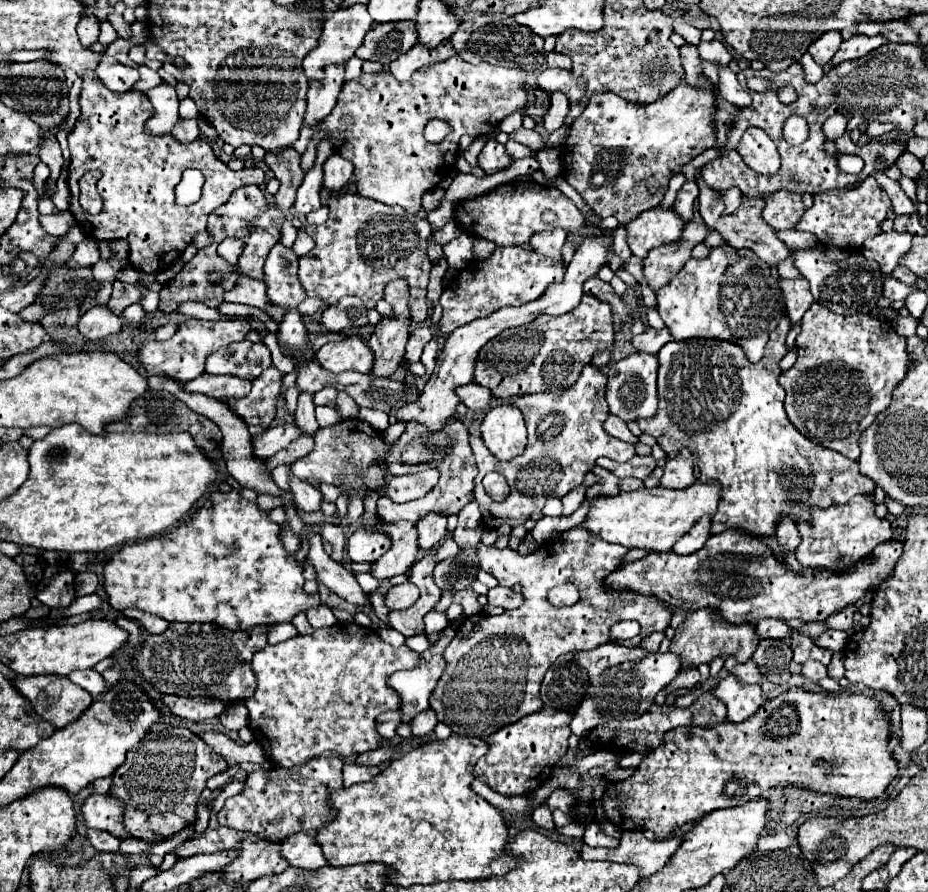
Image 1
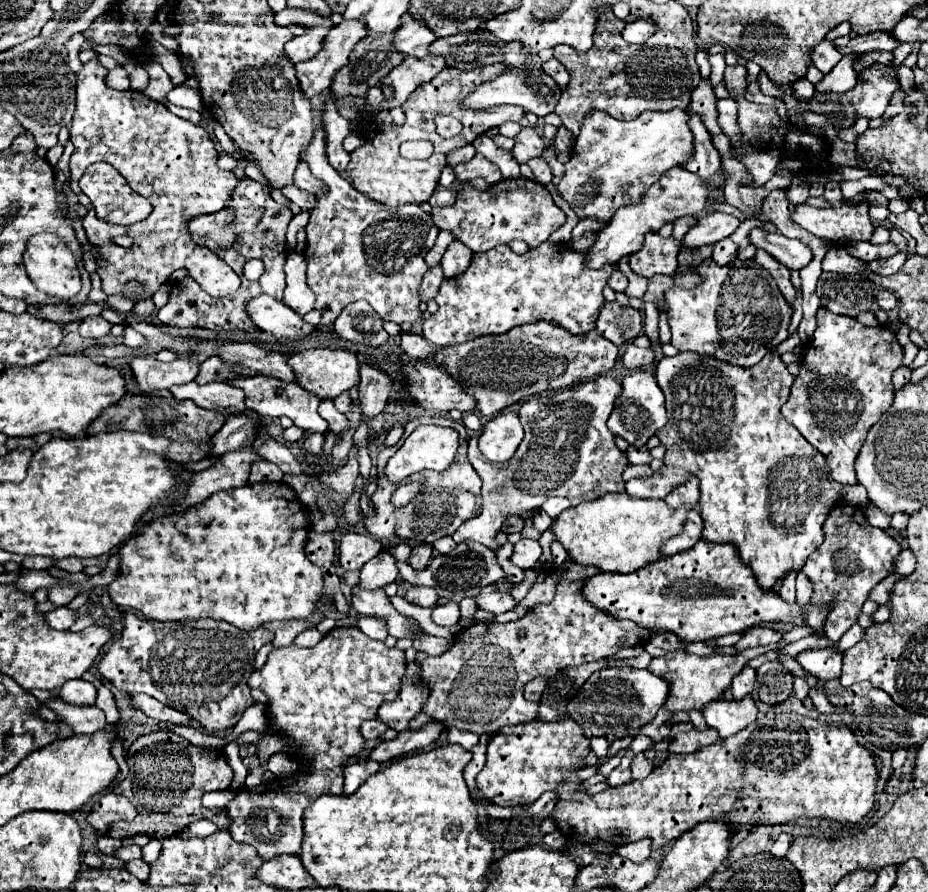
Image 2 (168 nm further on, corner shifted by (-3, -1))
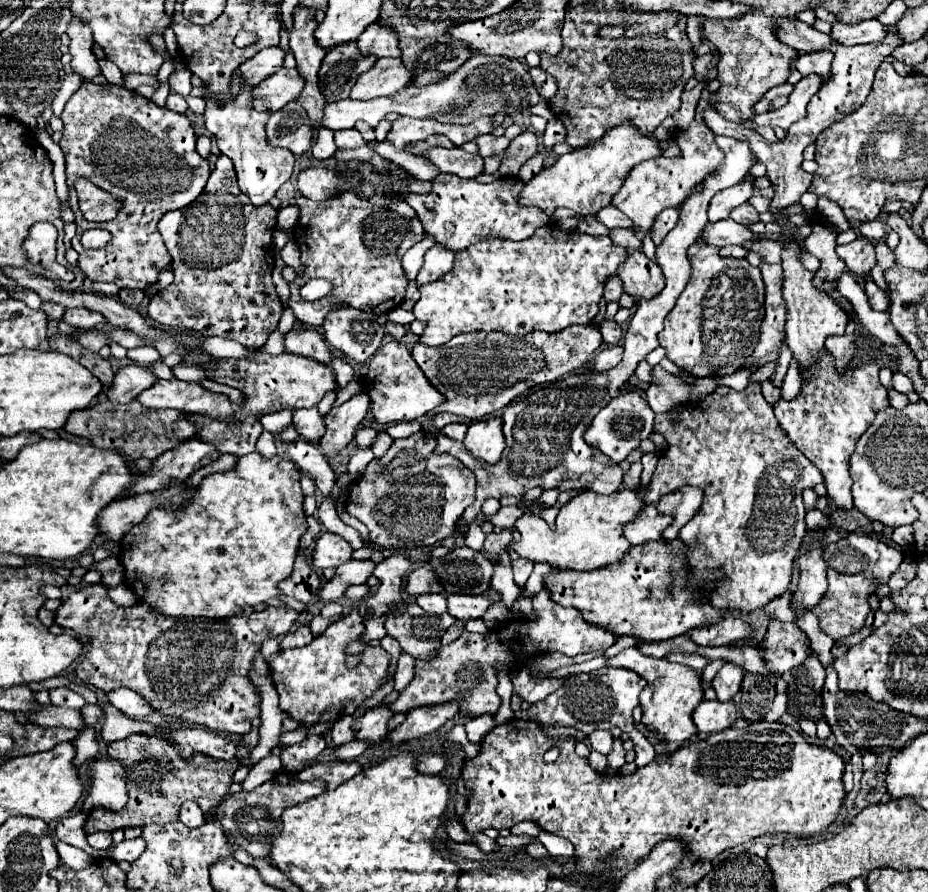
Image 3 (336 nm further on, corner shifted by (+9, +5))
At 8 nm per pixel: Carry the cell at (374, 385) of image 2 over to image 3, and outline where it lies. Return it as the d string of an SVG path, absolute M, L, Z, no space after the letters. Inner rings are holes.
M360 391L356 393L350 401L344 405L336 407L326 415L326 433L320 439L320 447L324 455L336 455L342 447L346 447L352 439L354 433L358 431L358 425L366 417L370 409L370 397Z

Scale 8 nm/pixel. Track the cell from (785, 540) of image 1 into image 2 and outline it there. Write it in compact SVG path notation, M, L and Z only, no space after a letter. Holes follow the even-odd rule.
M796 571L786 573L786 577L782 581L782 587L780 587L780 597L788 603L794 603L794 579L796 579Z

